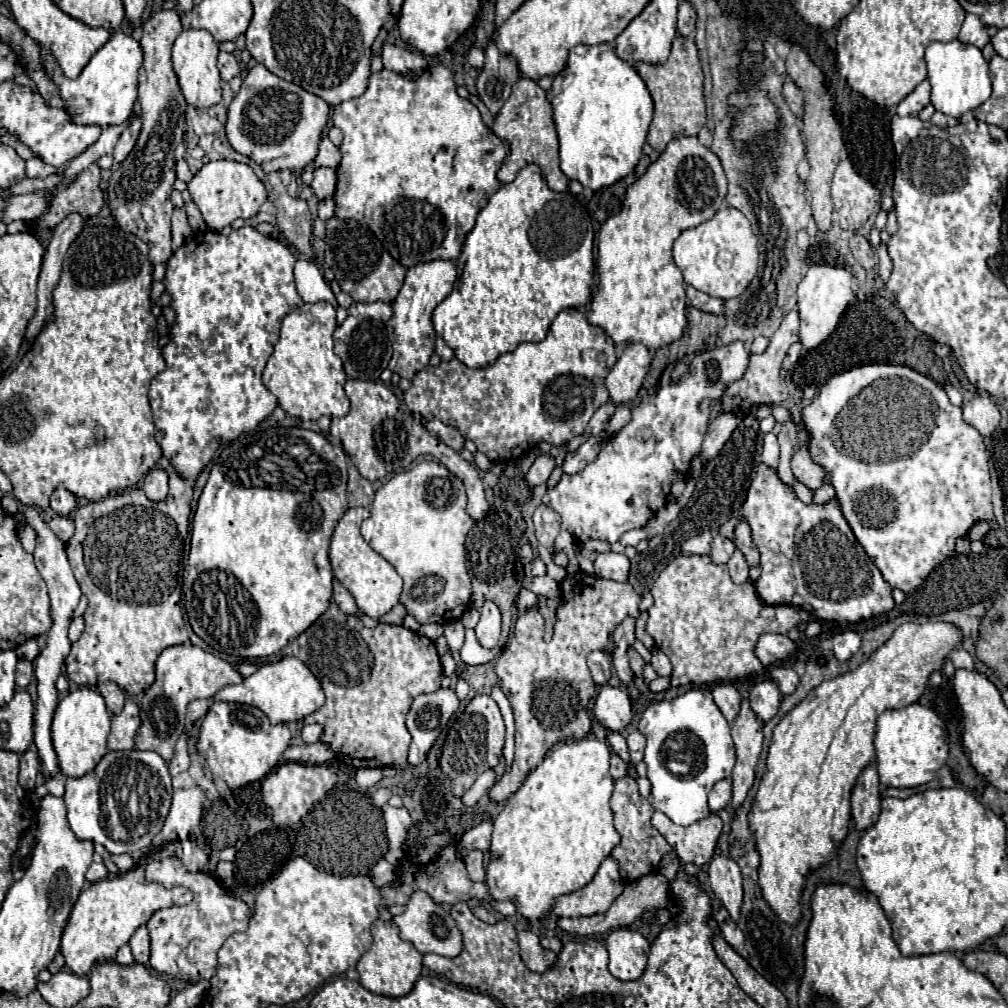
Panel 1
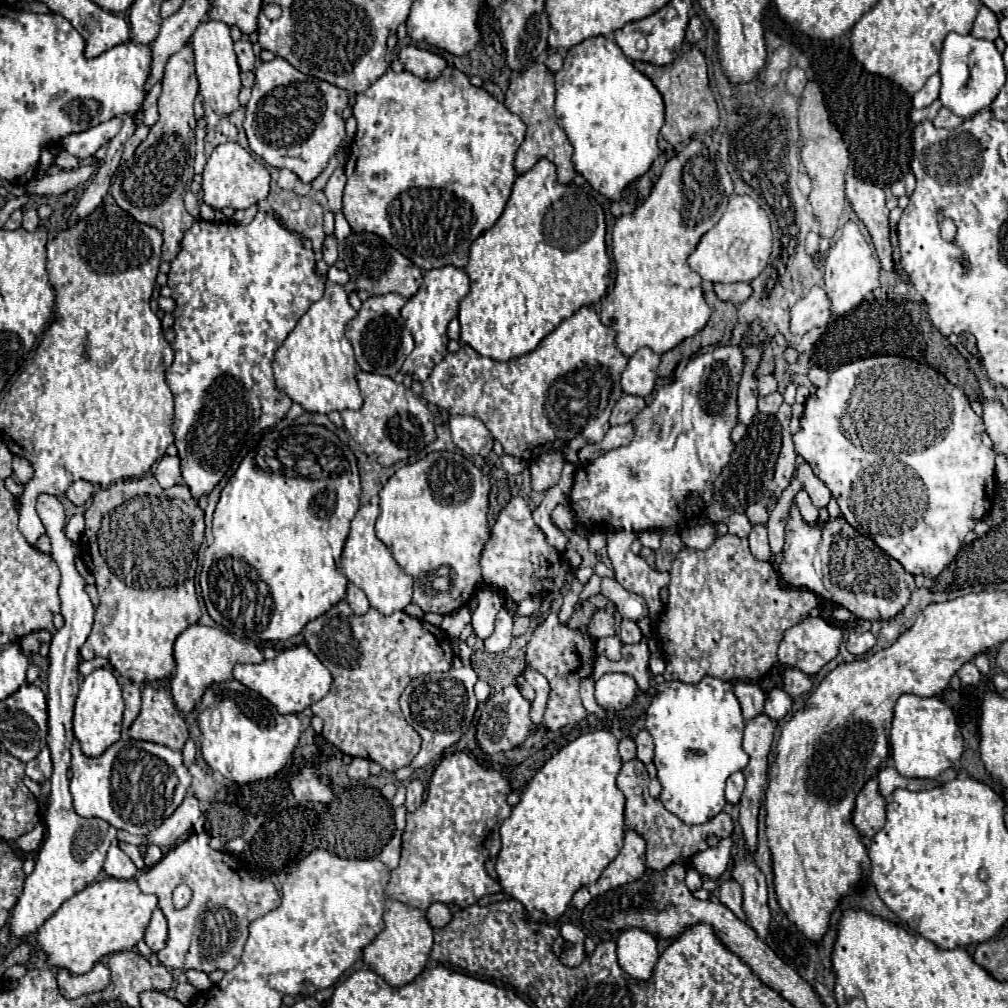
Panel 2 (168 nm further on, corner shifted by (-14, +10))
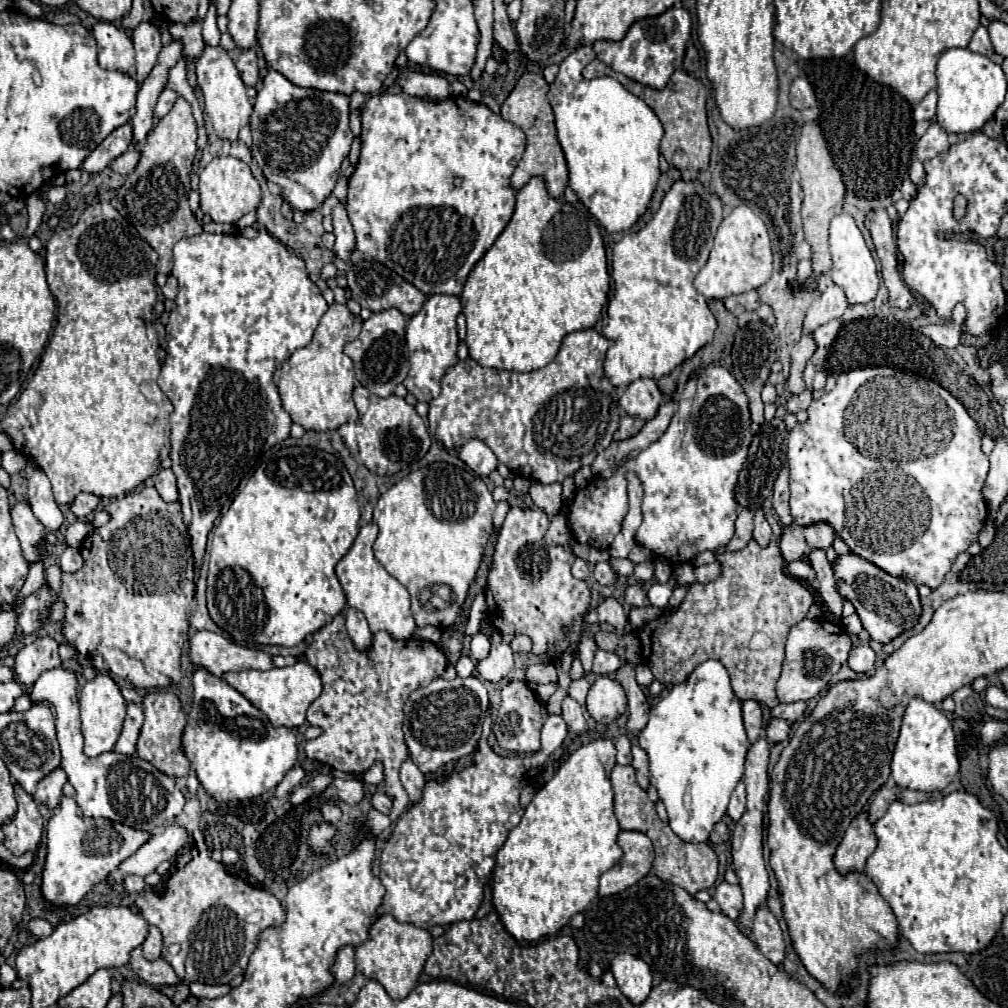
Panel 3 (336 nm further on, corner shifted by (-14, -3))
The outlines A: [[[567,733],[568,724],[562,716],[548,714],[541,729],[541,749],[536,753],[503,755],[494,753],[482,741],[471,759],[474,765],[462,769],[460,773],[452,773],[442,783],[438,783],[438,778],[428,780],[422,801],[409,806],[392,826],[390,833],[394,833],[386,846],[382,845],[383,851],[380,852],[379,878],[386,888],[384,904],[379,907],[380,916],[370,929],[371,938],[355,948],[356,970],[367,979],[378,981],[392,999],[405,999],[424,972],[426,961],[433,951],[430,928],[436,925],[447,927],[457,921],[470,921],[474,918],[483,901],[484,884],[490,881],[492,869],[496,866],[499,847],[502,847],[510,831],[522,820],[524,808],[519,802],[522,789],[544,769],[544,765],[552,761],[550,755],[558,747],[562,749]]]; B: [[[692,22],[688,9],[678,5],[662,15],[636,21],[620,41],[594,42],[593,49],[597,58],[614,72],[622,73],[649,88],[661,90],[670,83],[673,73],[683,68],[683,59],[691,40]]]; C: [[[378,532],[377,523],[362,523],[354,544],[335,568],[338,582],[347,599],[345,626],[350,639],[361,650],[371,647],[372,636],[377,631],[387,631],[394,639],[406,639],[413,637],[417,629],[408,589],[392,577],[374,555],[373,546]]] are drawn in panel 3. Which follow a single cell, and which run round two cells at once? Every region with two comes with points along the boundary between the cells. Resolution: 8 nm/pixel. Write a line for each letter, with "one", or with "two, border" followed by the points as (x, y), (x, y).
A: two, border (380, 915), (390, 912), (401, 922), (414, 924), (428, 930)
B: one
C: two, border (348, 607), (353, 606), (357, 608), (365, 616), (369, 630), (373, 633)

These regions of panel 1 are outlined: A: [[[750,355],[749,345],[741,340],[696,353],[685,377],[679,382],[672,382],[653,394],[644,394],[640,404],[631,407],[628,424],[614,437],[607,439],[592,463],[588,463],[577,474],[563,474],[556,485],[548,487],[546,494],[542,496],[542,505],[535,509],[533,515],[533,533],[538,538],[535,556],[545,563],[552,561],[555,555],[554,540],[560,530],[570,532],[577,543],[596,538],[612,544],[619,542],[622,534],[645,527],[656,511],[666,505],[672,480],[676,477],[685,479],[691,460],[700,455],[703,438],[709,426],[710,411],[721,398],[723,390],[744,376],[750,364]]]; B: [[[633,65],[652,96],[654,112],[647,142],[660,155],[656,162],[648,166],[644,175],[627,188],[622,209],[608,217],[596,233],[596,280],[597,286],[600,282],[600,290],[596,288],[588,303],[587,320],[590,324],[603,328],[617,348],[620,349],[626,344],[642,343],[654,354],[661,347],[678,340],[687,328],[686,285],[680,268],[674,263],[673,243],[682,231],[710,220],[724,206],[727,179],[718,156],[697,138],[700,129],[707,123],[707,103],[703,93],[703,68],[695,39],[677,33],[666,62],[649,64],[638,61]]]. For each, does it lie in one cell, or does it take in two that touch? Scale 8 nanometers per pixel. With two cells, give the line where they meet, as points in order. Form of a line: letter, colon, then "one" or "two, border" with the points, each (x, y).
A: two, border (542, 505), (548, 505), (558, 514), (561, 529)
B: two, border (696, 136), (683, 135), (676, 137), (660, 153)

